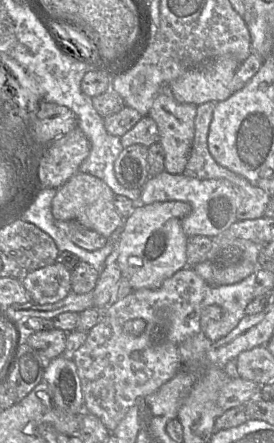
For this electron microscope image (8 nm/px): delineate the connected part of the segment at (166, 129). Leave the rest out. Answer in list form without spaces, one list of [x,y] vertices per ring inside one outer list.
[[[164,87],[155,97],[149,116],[156,122],[159,143],[165,152],[165,170],[171,174],[183,174],[187,165],[195,137],[195,117],[197,105],[183,104],[174,99]]]

